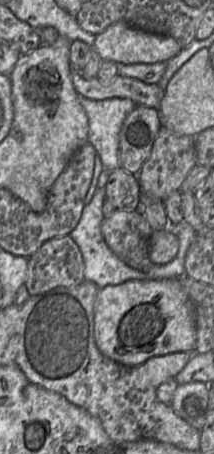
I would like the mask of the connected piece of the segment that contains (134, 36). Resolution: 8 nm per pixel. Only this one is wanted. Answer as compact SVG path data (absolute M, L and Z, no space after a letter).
M124 21L112 23L97 34L92 48L97 51L101 60L123 64L167 62L182 50L182 46L173 37L145 32Z

